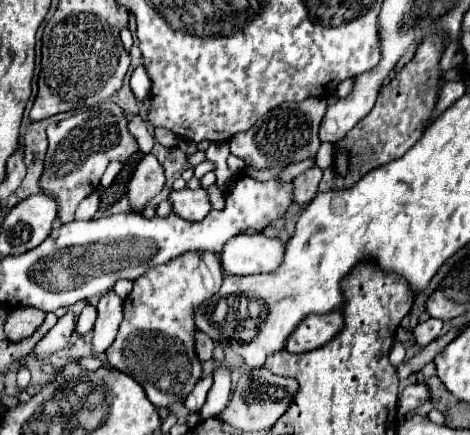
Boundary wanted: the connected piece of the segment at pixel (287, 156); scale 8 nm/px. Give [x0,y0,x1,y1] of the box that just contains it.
[228,98,326,168]

